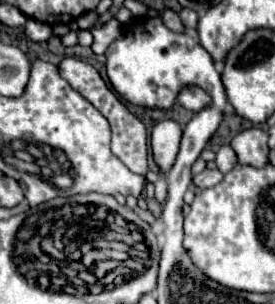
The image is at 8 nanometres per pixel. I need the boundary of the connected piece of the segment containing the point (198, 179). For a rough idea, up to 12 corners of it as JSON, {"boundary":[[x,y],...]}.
{"boundary":[[205,169],[193,175],[199,189],[217,185],[223,179],[219,169]]}

